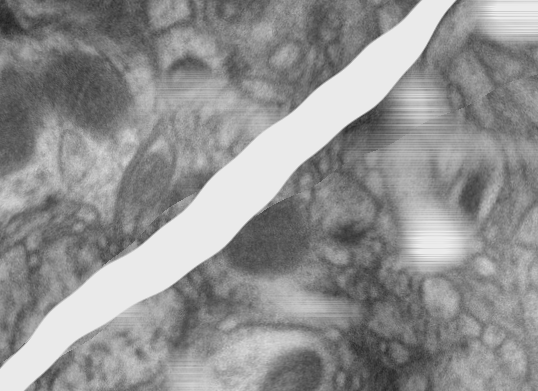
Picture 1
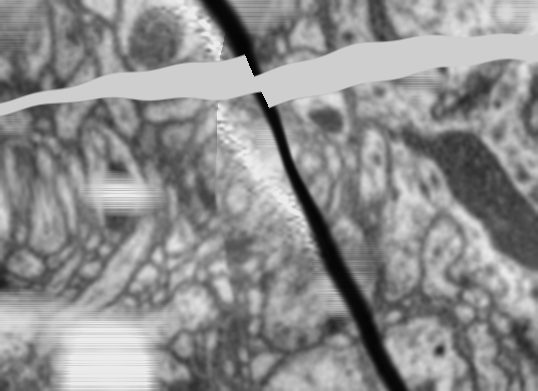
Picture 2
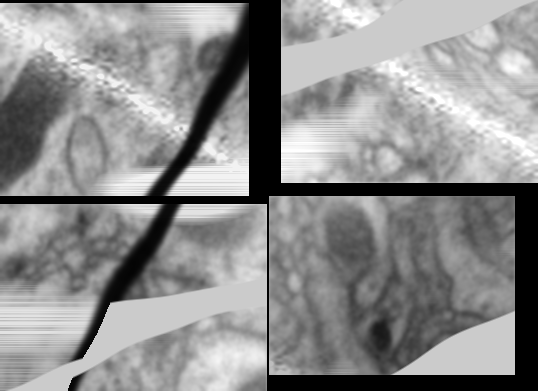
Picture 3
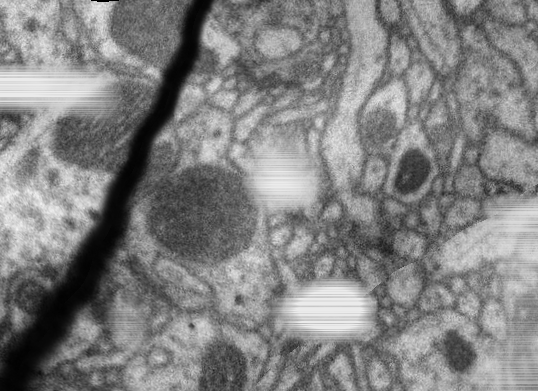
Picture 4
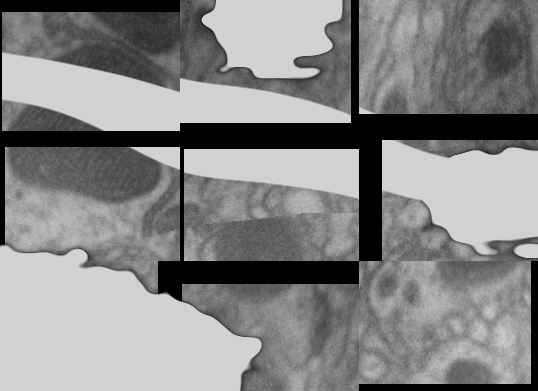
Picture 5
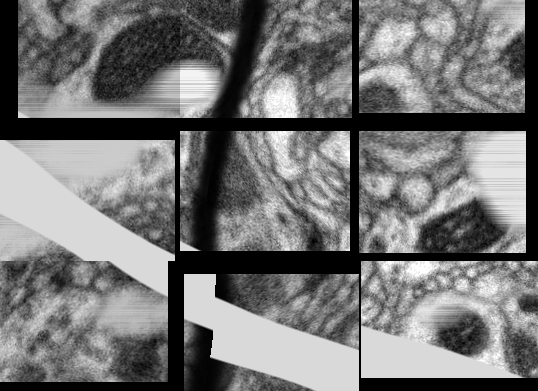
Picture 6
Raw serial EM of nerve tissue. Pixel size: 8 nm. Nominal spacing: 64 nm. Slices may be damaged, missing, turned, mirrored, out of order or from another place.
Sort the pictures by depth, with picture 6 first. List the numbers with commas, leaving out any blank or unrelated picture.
6, 5, 4, 1, 3, 2

